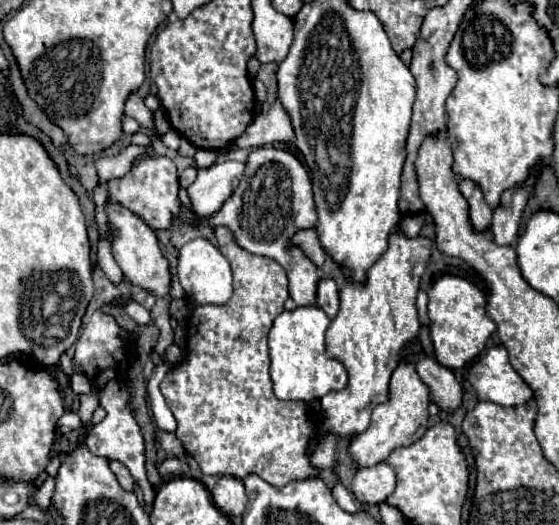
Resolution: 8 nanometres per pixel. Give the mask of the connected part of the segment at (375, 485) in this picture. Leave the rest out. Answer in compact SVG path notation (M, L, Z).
M379 463L375 467L357 469L353 479L353 495L365 507L381 505L395 489L395 473L387 463Z

